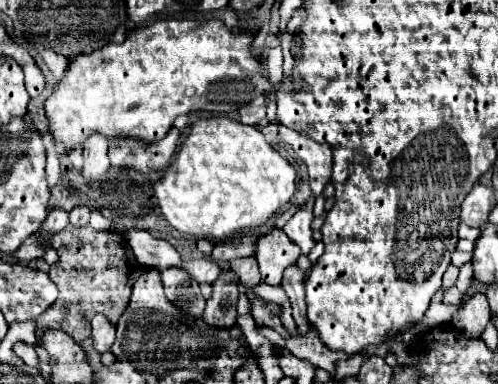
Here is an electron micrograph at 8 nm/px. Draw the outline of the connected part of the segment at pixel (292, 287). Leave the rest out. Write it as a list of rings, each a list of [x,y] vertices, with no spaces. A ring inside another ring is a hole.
[[[291,265],[285,269],[283,273],[283,281],[281,281],[281,287],[285,289],[287,297],[289,297],[289,303],[291,303],[291,309],[293,309],[293,319],[295,319],[295,325],[297,325],[297,331],[301,337],[305,337],[311,329],[311,323],[305,315],[305,273],[297,267],[297,265]]]

